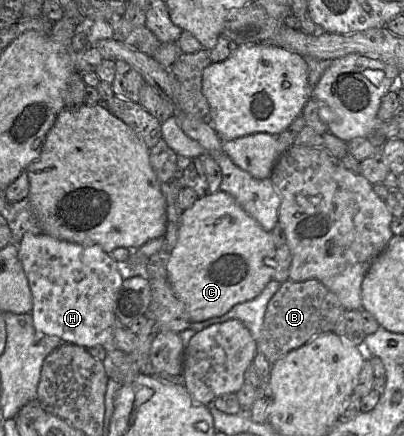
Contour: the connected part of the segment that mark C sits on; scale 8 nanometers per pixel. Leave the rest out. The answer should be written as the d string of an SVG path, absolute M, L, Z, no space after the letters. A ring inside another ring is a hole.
M223 191L207 193L198 197L180 216L177 243L167 263L167 280L192 323L220 317L236 304L257 297L273 279L275 269L270 260L276 248L272 233L265 231L230 194Z

